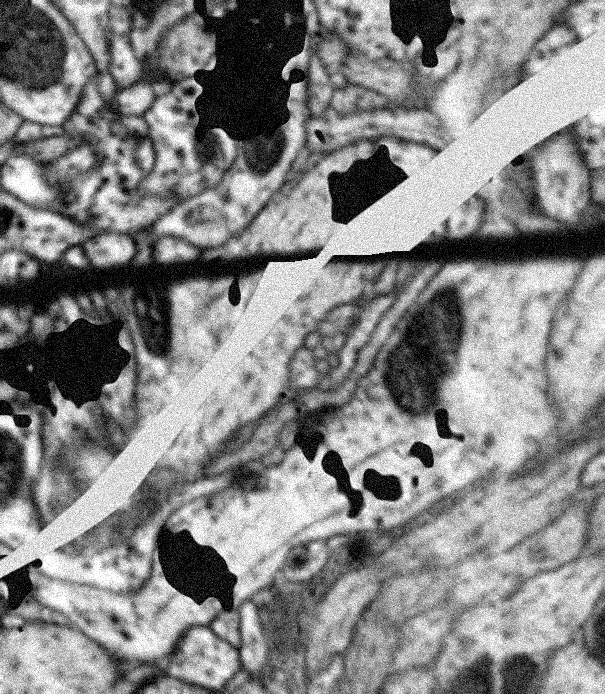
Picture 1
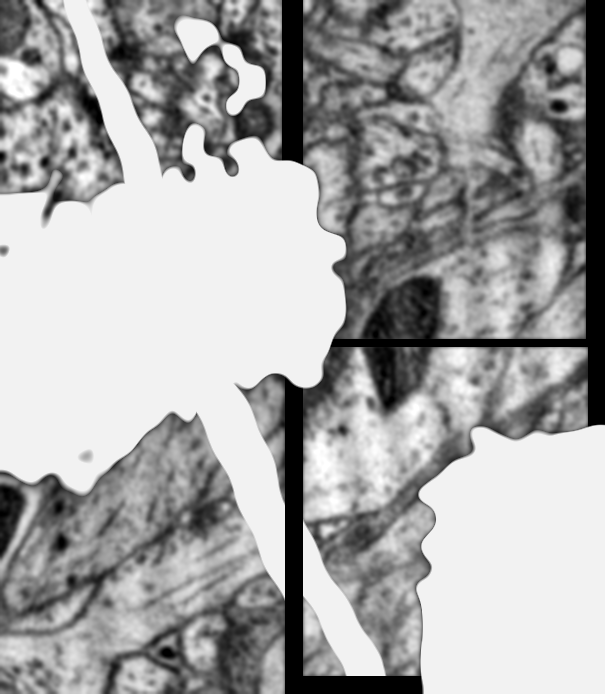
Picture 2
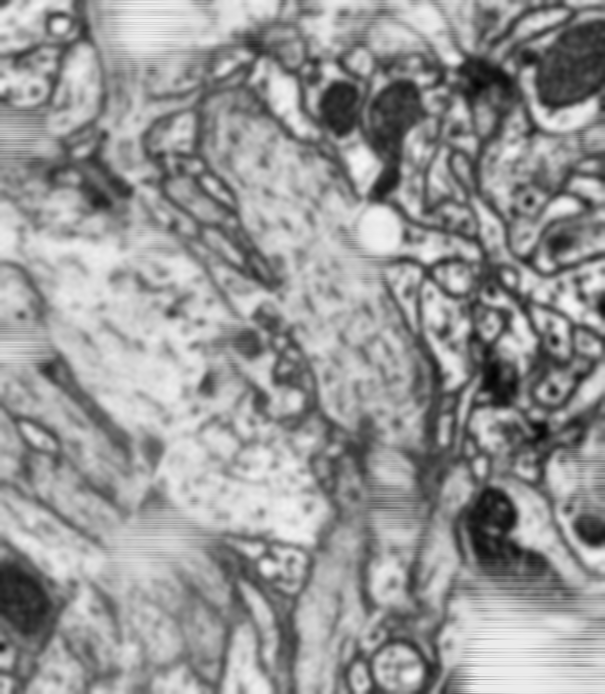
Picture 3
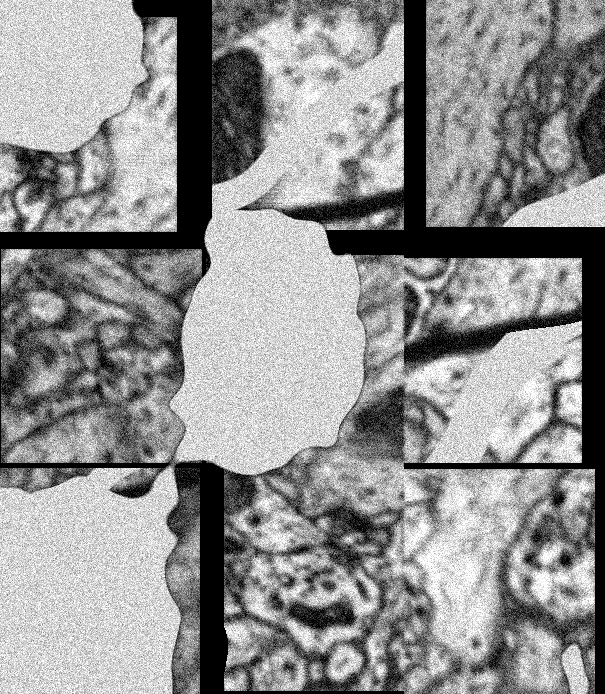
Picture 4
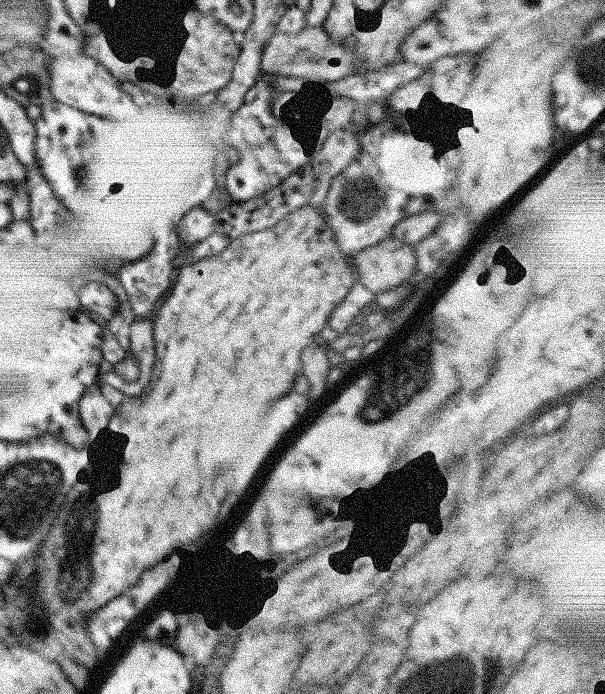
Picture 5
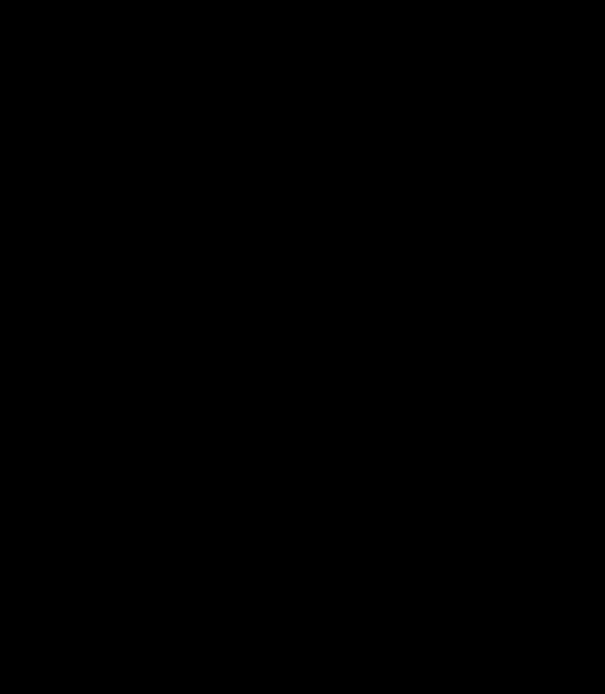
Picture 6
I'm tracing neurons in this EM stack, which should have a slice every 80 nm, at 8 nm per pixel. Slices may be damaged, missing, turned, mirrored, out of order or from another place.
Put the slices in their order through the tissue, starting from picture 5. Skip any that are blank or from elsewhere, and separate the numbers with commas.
5, 4, 2, 1, 3

